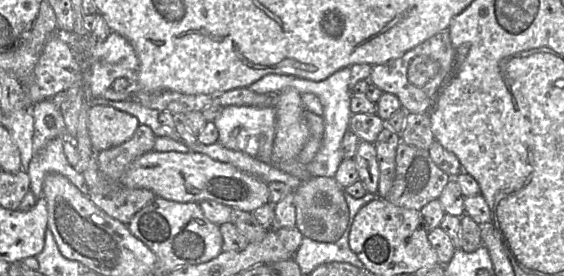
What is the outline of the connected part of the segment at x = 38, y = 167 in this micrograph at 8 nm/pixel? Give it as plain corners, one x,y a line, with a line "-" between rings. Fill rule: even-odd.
63,137
51,140
42,150
35,152
27,174
30,179
30,191
36,199
43,197
43,182
47,174
55,172
68,178
84,195
89,189
83,175
72,167
63,151

